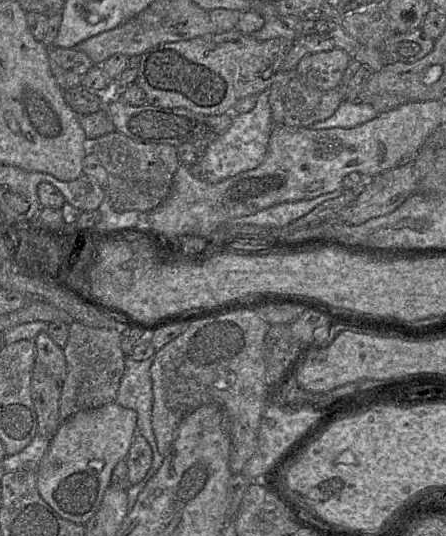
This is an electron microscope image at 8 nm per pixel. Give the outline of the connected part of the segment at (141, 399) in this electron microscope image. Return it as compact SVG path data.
M126 357L124 373L121 378L119 389L115 399L115 402L120 406L136 411L137 433L142 435L147 440L152 449L152 464L147 474L142 479L142 481L135 485L130 485L129 488L126 490L129 510L131 510L134 507L135 502L137 501L137 497L145 488L148 481L155 475L155 473L161 467L164 460L164 456L162 456L158 451L156 438L152 429L153 387L150 376L150 368L152 364L153 357L150 357L143 361L135 361L130 357Z

